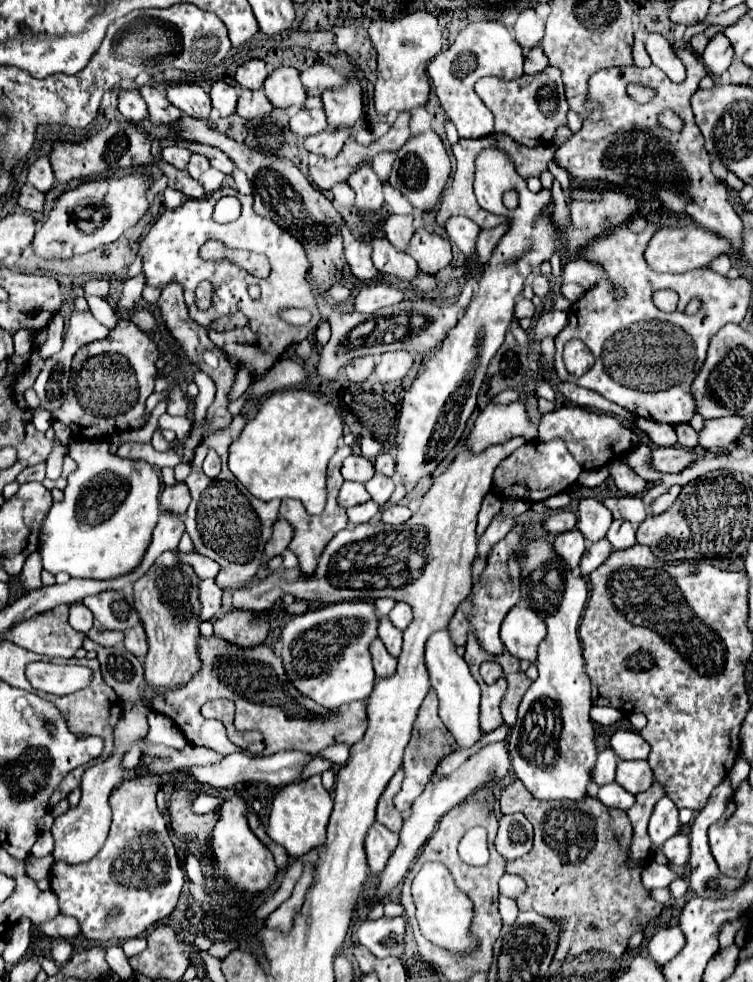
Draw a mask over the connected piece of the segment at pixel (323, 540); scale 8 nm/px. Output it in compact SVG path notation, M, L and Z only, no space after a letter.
M341 444L339 450L335 452L335 456L329 460L329 466L327 466L327 504L325 504L325 510L319 514L319 516L311 516L307 514L307 510L303 508L303 504L299 504L299 500L281 500L281 510L279 510L279 516L281 518L287 518L293 528L295 528L295 536L291 540L291 544L287 546L299 560L299 570L303 576L313 576L315 568L317 568L317 560L319 556L323 554L323 548L327 546L327 542L347 526L347 514L343 508L339 508L337 504L337 494L339 494L339 488L343 484L343 476L341 476L341 462L351 454L351 448L347 444Z

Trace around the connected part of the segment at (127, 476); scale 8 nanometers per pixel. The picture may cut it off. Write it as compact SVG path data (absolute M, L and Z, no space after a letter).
M73 440L69 444L69 456L77 462L77 470L67 480L65 500L51 506L41 528L39 552L43 556L43 568L51 574L67 572L73 578L91 580L111 580L133 572L151 544L151 534L159 516L161 482L157 470L147 462L125 460L111 454L105 440Z

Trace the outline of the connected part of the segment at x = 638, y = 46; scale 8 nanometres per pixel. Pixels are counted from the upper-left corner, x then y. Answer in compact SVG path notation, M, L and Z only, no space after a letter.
M637 38L635 44L632 47L633 64L639 66L639 68L647 68L651 66L651 58L647 56L647 50L645 50L645 44Z

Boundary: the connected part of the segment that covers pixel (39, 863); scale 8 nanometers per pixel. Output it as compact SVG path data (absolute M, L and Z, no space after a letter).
M45 856L45 858L35 858L31 864L27 864L27 874L33 878L33 880L43 880L49 876L49 870L53 866L53 856Z

